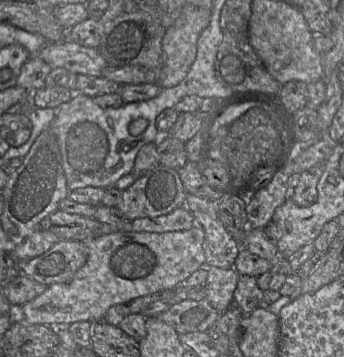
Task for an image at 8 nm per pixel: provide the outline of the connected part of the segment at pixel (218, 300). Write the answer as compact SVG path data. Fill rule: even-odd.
M208 267L204 284L205 299L219 312L225 312L233 304L233 294L238 282L238 273L233 267Z

